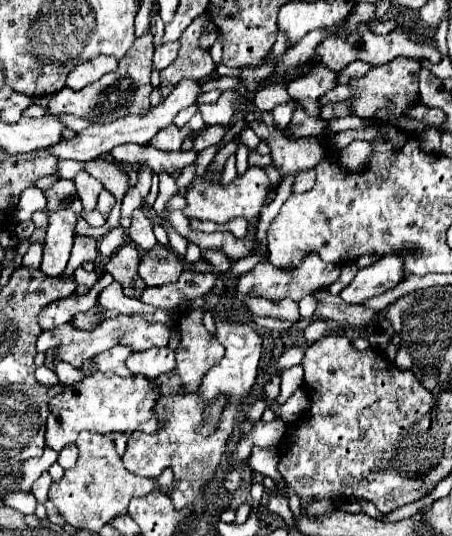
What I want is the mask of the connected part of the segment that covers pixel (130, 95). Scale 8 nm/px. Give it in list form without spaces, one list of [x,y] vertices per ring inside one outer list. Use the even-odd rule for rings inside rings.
[[[148,33],[144,37],[140,37],[138,41],[134,41],[134,47],[130,47],[130,51],[120,59],[120,65],[116,71],[106,73],[102,79],[98,79],[96,83],[84,87],[82,91],[72,91],[72,89],[62,89],[58,93],[52,95],[50,101],[50,111],[68,111],[76,117],[84,117],[90,119],[92,123],[112,123],[114,119],[126,117],[126,115],[144,115],[150,109],[150,73],[152,73],[152,39],[154,35]]]

